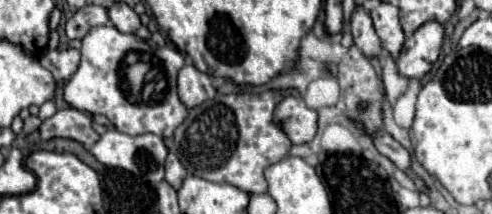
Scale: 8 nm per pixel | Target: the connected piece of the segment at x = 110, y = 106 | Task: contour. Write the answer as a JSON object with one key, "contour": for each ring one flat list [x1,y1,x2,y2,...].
{"contour":[[103,25,103,27,93,27,85,37,83,37,83,47,81,47,81,65,79,69,73,73,73,77,69,79,69,83,65,85,65,101,75,107,81,109,85,113,101,113,105,115,119,131,129,133,129,135,137,135,137,133,155,133,159,137,169,139,175,131,177,125,181,125,181,121,185,119,187,107,181,103,179,95,177,95,177,83,175,79,167,79,167,91,163,101,155,103,155,105,147,105,147,103,131,103,125,97,125,91,121,89,121,77,119,77,119,67,123,57,129,51,143,51,149,49,149,45,137,37,137,35,129,35,129,33,121,33,117,31,113,25]]}

